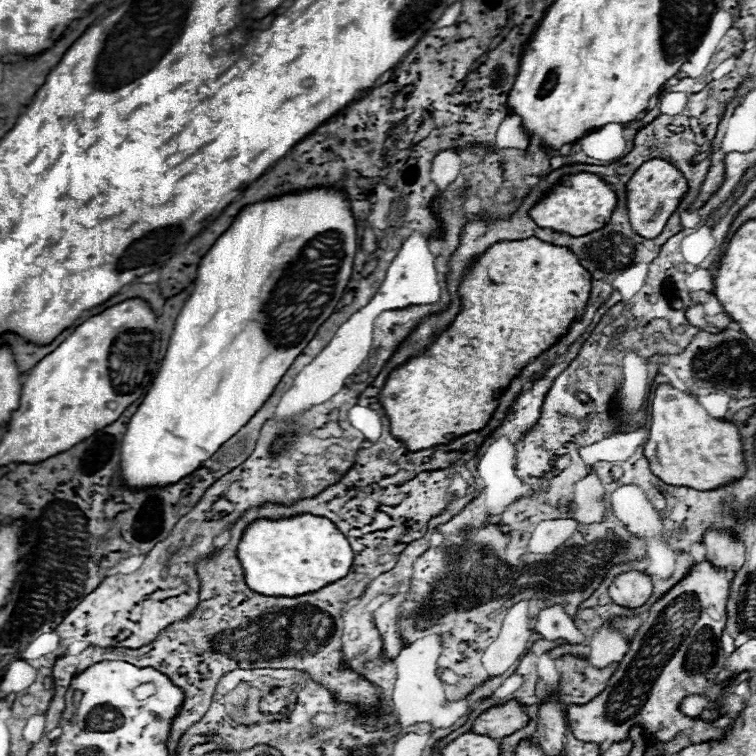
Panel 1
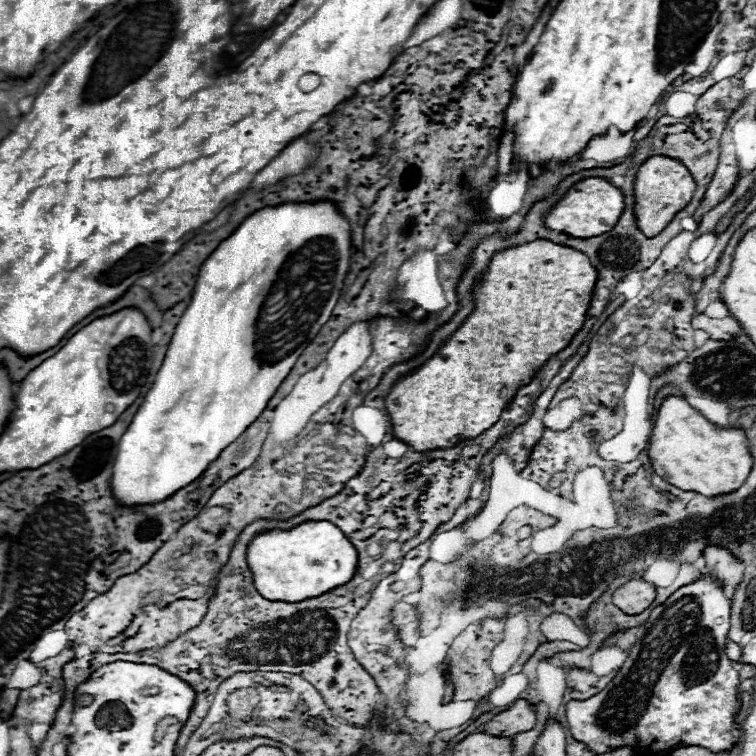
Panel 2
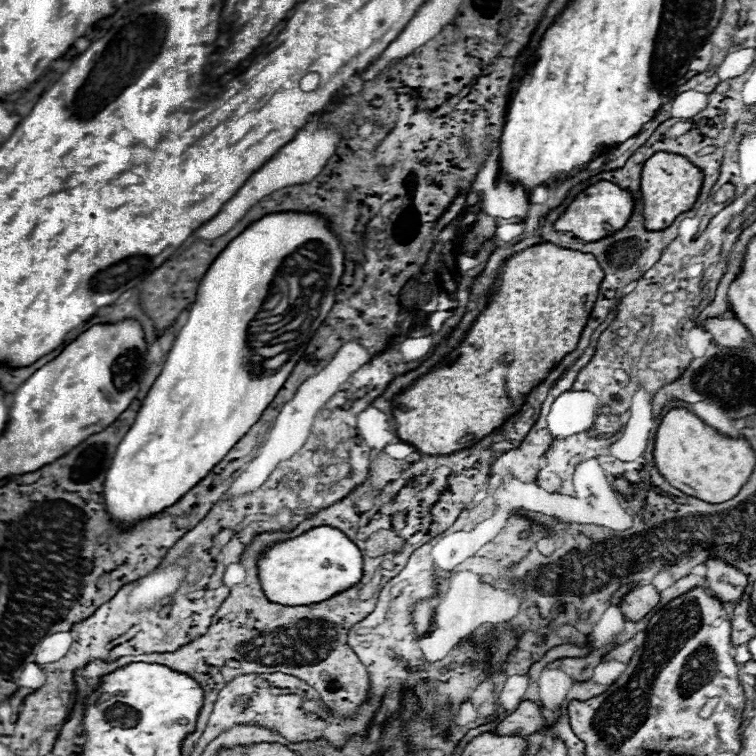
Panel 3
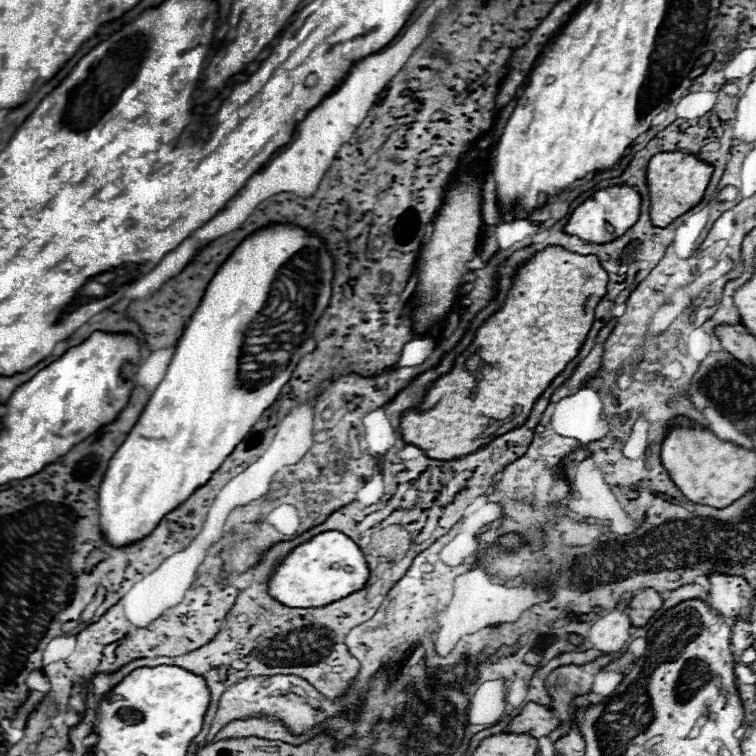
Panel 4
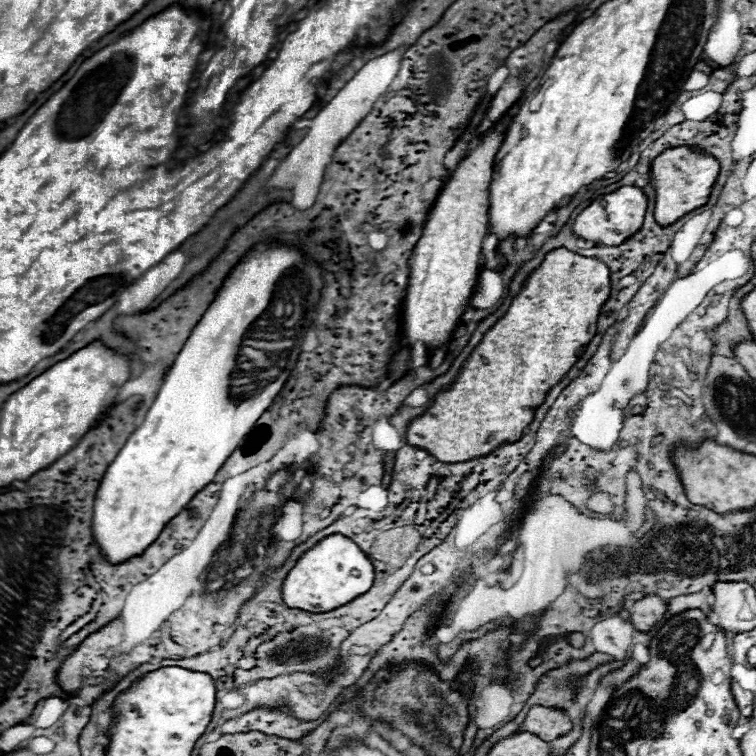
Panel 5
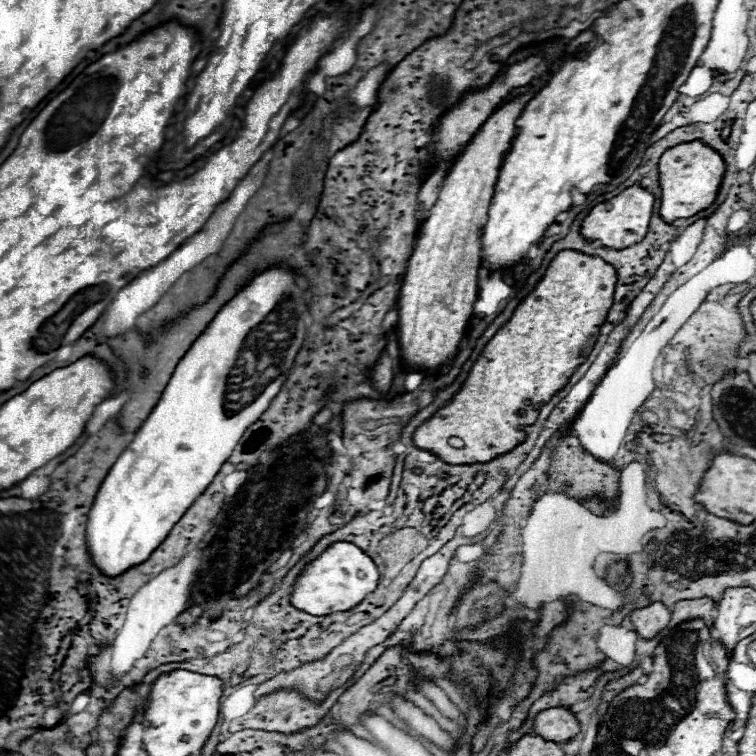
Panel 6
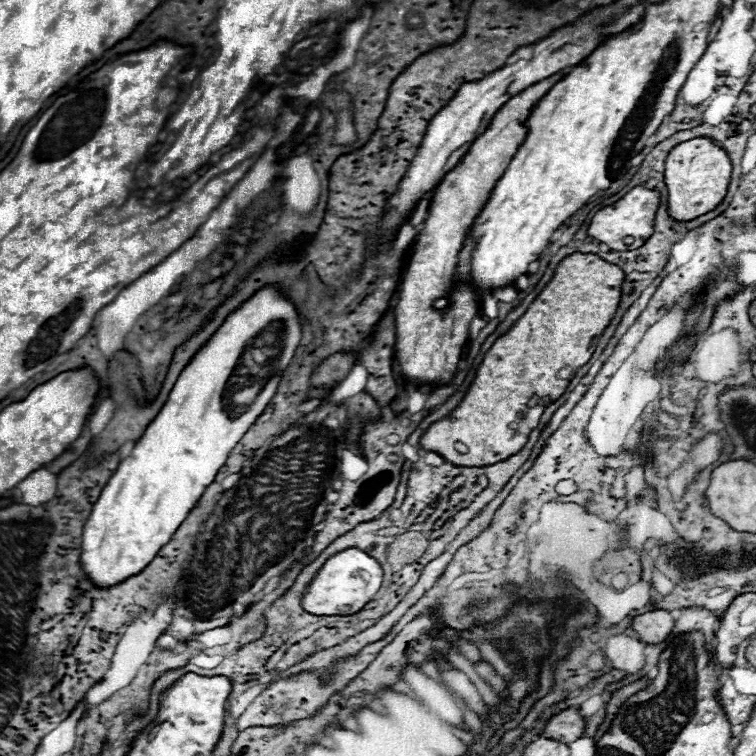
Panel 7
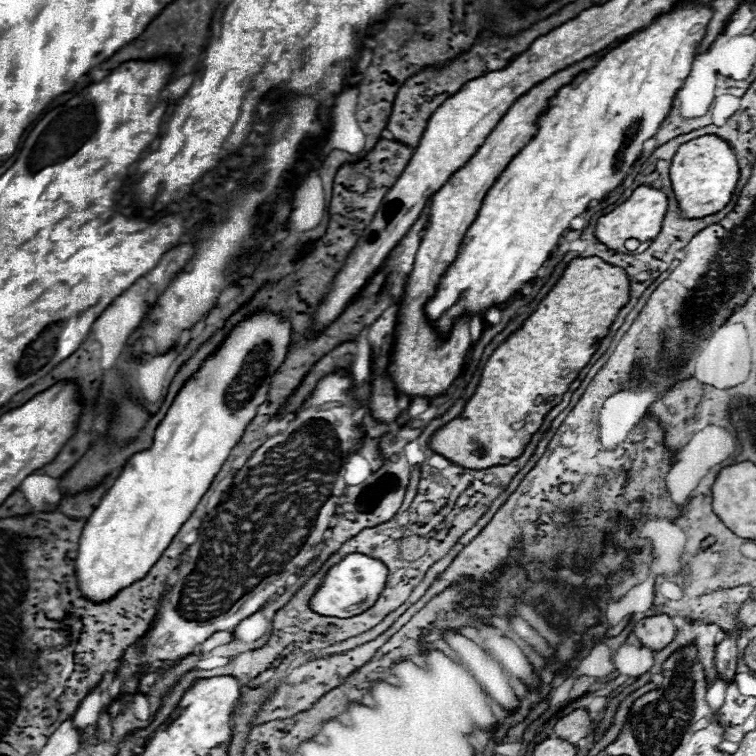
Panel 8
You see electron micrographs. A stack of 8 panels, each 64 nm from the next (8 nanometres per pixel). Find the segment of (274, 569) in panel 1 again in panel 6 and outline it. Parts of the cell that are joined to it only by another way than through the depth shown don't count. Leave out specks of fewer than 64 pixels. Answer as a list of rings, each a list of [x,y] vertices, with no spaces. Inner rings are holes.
[[[334,542],[318,558],[310,560],[294,582],[290,604],[314,616],[326,616],[354,608],[378,586],[378,568],[368,554],[352,542]]]

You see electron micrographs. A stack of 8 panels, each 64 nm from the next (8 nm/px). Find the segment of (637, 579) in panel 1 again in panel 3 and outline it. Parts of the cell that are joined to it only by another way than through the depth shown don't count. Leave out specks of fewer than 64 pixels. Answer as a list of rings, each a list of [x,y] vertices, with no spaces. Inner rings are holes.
[[[646,584],[646,586],[634,586],[630,588],[624,598],[620,600],[618,608],[622,610],[624,616],[628,616],[630,620],[640,620],[644,618],[652,608],[656,608],[660,600],[660,594],[658,590],[652,586],[652,584]]]

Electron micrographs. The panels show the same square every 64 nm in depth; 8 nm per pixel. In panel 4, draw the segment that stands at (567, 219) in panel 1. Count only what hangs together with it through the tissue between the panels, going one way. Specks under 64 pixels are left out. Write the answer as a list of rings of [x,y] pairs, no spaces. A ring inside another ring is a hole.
[[[608,186],[608,188],[592,192],[592,198],[586,198],[582,204],[574,208],[574,212],[570,214],[564,226],[564,232],[576,234],[578,238],[584,238],[586,242],[604,244],[622,236],[638,220],[638,214],[640,214],[640,194],[634,188]]]

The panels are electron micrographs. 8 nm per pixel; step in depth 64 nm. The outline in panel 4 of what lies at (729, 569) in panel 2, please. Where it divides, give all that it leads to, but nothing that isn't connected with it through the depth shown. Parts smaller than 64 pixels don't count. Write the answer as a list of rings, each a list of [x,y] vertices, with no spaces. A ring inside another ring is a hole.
[[[712,572],[710,576],[708,602],[716,612],[720,612],[730,624],[738,614],[748,614],[754,600],[752,586],[740,576],[728,576],[720,572]]]

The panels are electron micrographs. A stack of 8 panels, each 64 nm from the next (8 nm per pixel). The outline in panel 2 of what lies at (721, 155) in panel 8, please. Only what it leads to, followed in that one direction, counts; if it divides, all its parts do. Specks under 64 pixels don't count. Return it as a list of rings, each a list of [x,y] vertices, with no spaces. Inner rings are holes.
[[[668,156],[648,158],[638,168],[638,174],[634,180],[634,202],[636,202],[634,218],[636,218],[638,230],[648,238],[654,238],[656,234],[660,234],[670,224],[674,214],[678,214],[690,202],[694,188],[696,188],[696,184],[692,180],[690,172],[678,160],[672,160]]]

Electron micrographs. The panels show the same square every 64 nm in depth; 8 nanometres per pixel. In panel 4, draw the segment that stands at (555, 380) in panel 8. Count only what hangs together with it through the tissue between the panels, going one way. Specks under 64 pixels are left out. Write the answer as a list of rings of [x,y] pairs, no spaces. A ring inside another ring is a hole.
[[[546,246],[544,250],[538,250],[526,264],[516,270],[502,308],[496,310],[476,330],[472,344],[466,348],[462,370],[442,374],[436,382],[430,384],[422,402],[400,416],[402,440],[424,450],[428,458],[448,460],[470,454],[488,444],[490,438],[522,424],[528,418],[536,398],[548,388],[552,378],[560,374],[566,364],[578,354],[594,322],[596,304],[606,294],[606,284],[608,274],[596,256],[568,252],[562,246]]]

